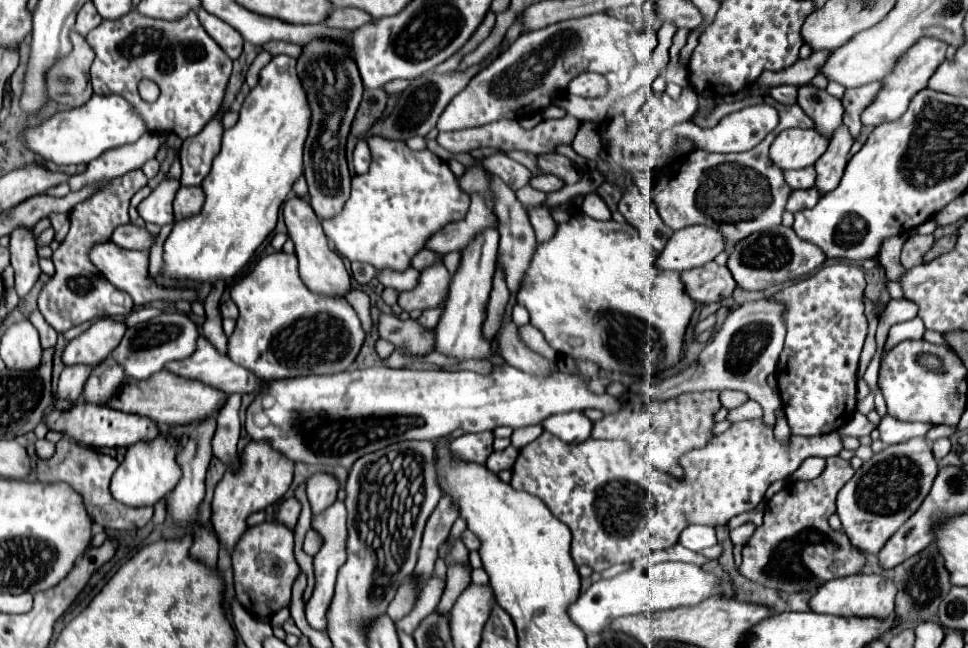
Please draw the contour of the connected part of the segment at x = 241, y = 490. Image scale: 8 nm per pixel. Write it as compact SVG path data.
M251 440L241 454L241 468L237 472L225 472L221 482L215 488L215 498L213 498L213 526L219 534L219 540L223 546L227 546L229 552L233 552L237 540L241 534L247 530L247 516L253 512L259 512L271 504L275 504L283 494L289 490L293 482L293 460L287 456L281 456L275 448L269 448L269 444L255 442Z

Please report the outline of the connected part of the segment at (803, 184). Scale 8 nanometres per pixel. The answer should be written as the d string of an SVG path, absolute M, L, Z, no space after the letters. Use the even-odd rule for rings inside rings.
M809 166L805 170L785 170L785 182L793 188L811 188L815 186L815 168Z

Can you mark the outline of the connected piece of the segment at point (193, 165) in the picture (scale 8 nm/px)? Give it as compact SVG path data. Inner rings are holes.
M217 114L197 136L183 140L181 148L181 164L183 164L183 186L201 186L203 178L211 170L211 162L219 152L223 136L221 114ZM195 148L195 150L191 150Z

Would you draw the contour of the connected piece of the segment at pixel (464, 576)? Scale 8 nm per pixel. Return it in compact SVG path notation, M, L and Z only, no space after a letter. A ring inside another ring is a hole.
M455 564L447 570L447 586L445 586L441 602L437 606L437 614L441 614L441 616L449 614L449 610L453 608L457 596L469 586L469 582L471 582L469 574L471 574L471 570L465 568L465 566L459 566L459 564Z

